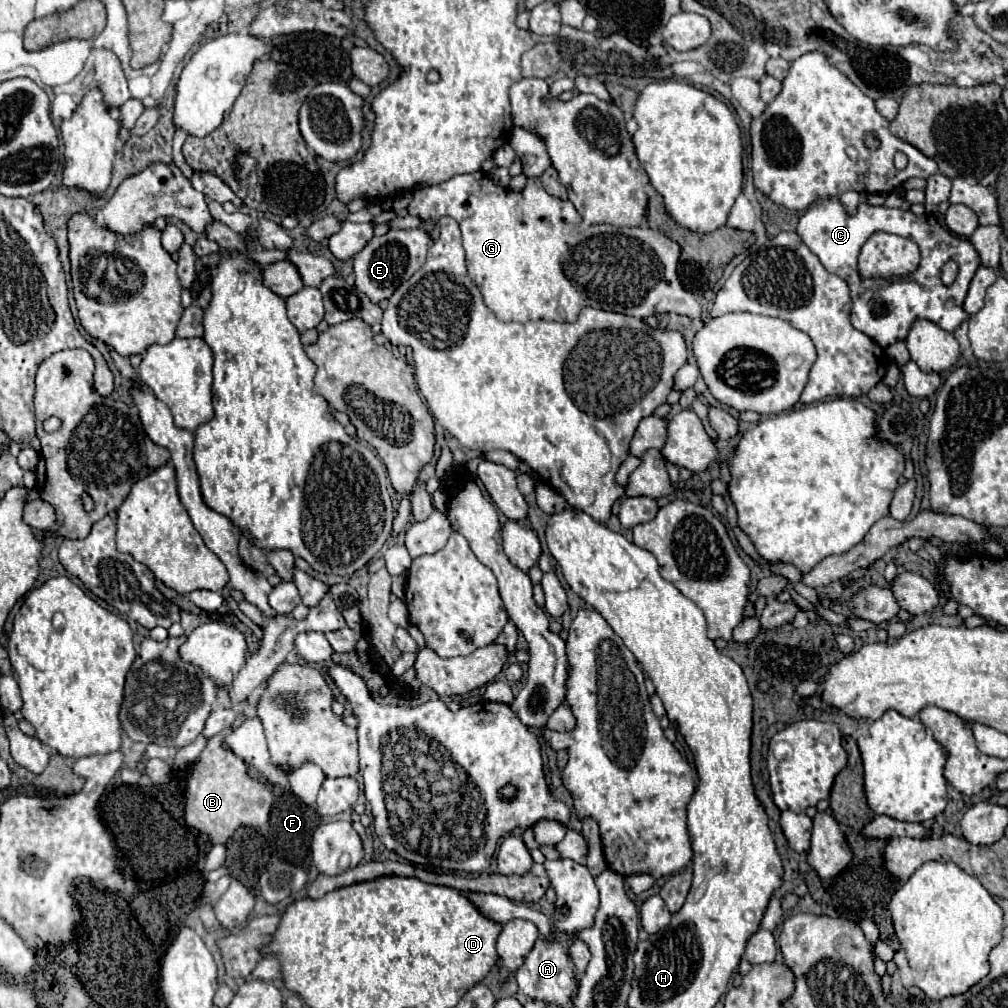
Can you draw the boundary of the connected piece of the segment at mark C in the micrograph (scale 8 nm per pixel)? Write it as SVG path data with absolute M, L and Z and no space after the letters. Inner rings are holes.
M820 198L802 212L796 234L800 234L802 242L820 258L828 272L834 272L846 280L852 300L852 326L870 336L882 348L904 340L912 322L916 320L932 320L940 328L954 332L968 318L962 304L970 280L980 266L980 256L968 238L956 238L956 234L942 228L932 214L916 216L910 210L870 206L866 200L860 202L856 214L848 214L840 198ZM876 232L898 234L916 242L920 248L918 268L904 278L862 278L858 272L858 254L864 242ZM948 260L958 264L958 276L950 286L942 282L942 268Z

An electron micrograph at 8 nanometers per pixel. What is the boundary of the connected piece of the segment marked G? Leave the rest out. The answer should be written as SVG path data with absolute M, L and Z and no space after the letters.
M474 172L474 174L460 174L460 176L452 176L446 182L440 182L436 186L428 186L424 190L414 192L412 202L408 204L408 212L420 216L422 220L428 218L442 218L442 216L452 216L462 230L462 242L464 242L464 250L466 250L466 268L470 278L476 282L476 286L480 288L482 296L484 296L484 304L490 308L490 312L494 312L500 320L504 322L530 322L530 320L556 320L556 322L576 322L576 316L580 314L582 308L592 306L592 308L602 308L608 312L620 312L620 314L630 314L636 318L648 318L650 314L656 312L676 312L676 314L684 314L690 318L700 318L700 302L694 298L692 292L684 290L684 286L678 280L678 258L680 258L680 246L666 238L664 234L652 230L652 228L618 228L618 226L610 226L610 224L596 224L592 228L586 230L578 230L580 226L580 214L576 212L574 204L570 200L560 200L556 196L550 196L544 188L540 178L528 178L528 184L524 190L514 192L510 188L502 188L496 186L484 172Z

